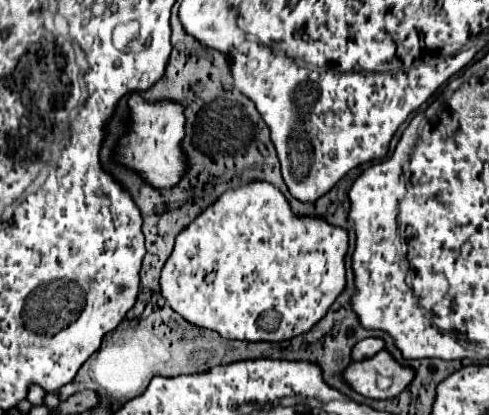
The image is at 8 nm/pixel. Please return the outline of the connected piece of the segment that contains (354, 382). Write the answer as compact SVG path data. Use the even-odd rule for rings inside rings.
M382 349L378 351L378 355L358 361L358 363L350 363L344 373L342 379L360 395L370 397L370 399L390 399L396 397L400 391L404 391L410 381L414 379L414 371L408 367L402 367L394 361L394 357ZM378 377L386 377L392 381L392 385L388 389L380 389L378 387Z

